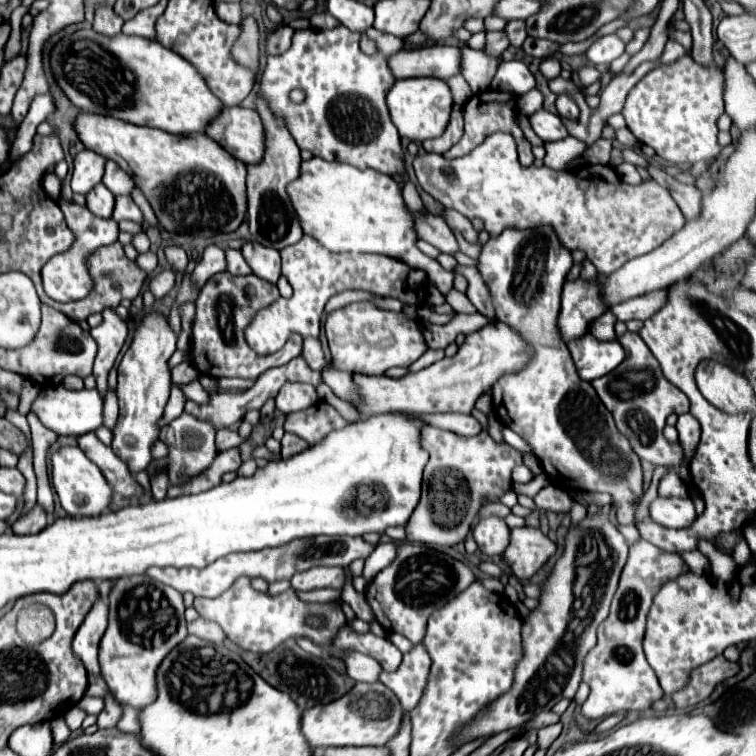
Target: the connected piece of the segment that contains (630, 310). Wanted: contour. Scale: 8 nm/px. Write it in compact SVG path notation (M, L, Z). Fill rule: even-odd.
M668 289L652 291L634 299L628 299L624 303L618 303L612 307L612 313L618 317L618 321L630 321L630 319L648 319L652 313L656 313L660 307L664 307L664 295L668 295Z

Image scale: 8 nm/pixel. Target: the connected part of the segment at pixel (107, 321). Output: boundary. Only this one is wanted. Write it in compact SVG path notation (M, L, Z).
M106 309L102 313L104 317L104 329L92 329L90 335L94 337L94 341L98 343L98 355L94 361L94 377L96 377L96 389L100 391L100 395L106 395L108 387L106 387L106 377L108 371L112 369L124 341L128 335L128 327L126 323L114 313L114 309Z

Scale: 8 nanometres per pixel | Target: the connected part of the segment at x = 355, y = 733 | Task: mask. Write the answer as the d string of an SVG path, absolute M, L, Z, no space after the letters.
M356 683L340 699L310 707L302 713L302 731L310 747L346 747L346 745L384 745L402 723L404 709L396 695L382 683Z

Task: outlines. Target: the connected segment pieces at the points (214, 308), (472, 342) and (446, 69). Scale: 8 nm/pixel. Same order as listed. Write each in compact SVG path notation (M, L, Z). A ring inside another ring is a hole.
M222 271L210 277L198 295L196 301L198 311L192 327L192 361L196 369L214 379L222 379L222 377L256 379L266 369L286 365L294 357L302 355L300 335L296 335L296 343L286 343L280 351L272 355L256 355L244 339L244 329L252 321L252 317L260 309L274 303L278 297L280 297L278 287L256 275L234 277L228 271Z
M494 321L494 323L488 323L486 327L470 333L454 357L444 357L442 361L436 361L434 365L430 365L430 367L426 367L418 373L408 373L406 377L400 377L400 379L368 377L368 375L354 373L352 379L358 385L358 405L356 405L356 409L360 411L362 417L390 413L390 411L392 413L448 413L448 411L470 413L474 409L476 399L482 393L486 393L504 373L522 369L524 363L530 359L530 355L532 355L532 349L524 343L524 339L514 329L510 329L508 325L504 325L500 321Z
M430 45L420 49L400 49L388 59L396 79L438 77L448 79L460 73L460 49L448 45Z

